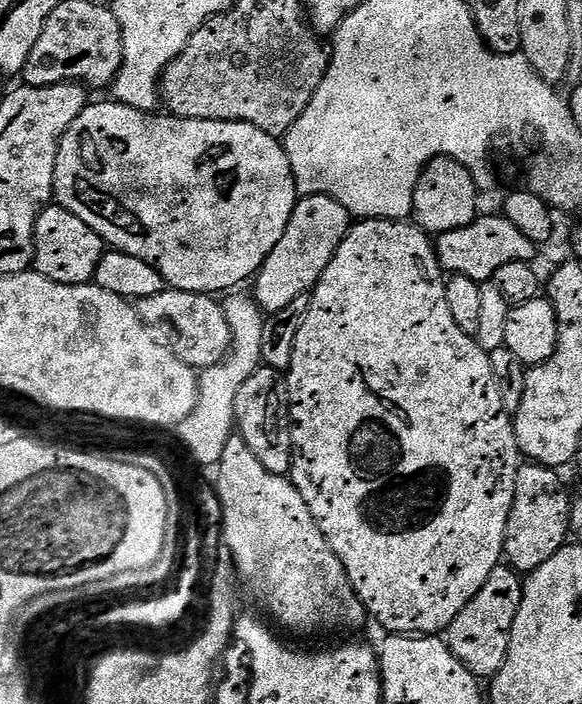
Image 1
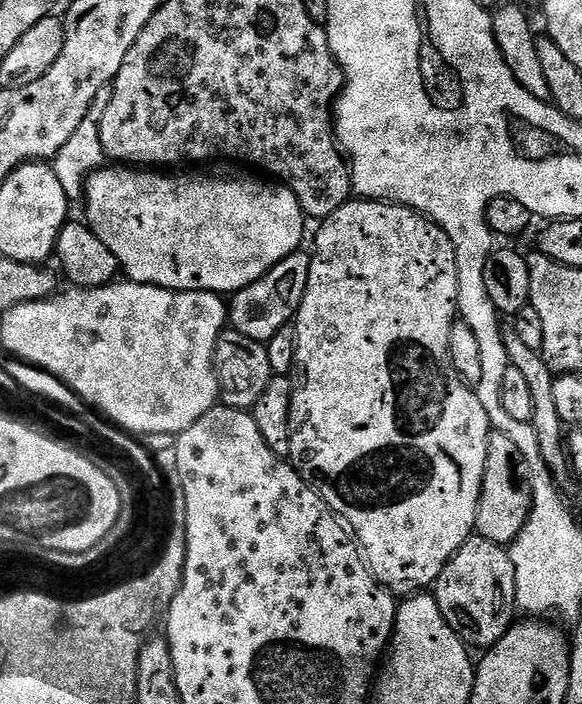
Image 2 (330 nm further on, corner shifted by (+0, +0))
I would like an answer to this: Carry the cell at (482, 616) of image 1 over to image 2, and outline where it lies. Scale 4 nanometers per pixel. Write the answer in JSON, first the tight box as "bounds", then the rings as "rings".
{"bounds":[434,534,516,649],"rings":[[[473,534],[458,554],[446,562],[434,585],[434,595],[438,610],[442,610],[442,618],[450,622],[460,640],[473,649],[493,648],[514,623],[512,612],[516,608],[516,579],[511,551],[505,545]]]}

